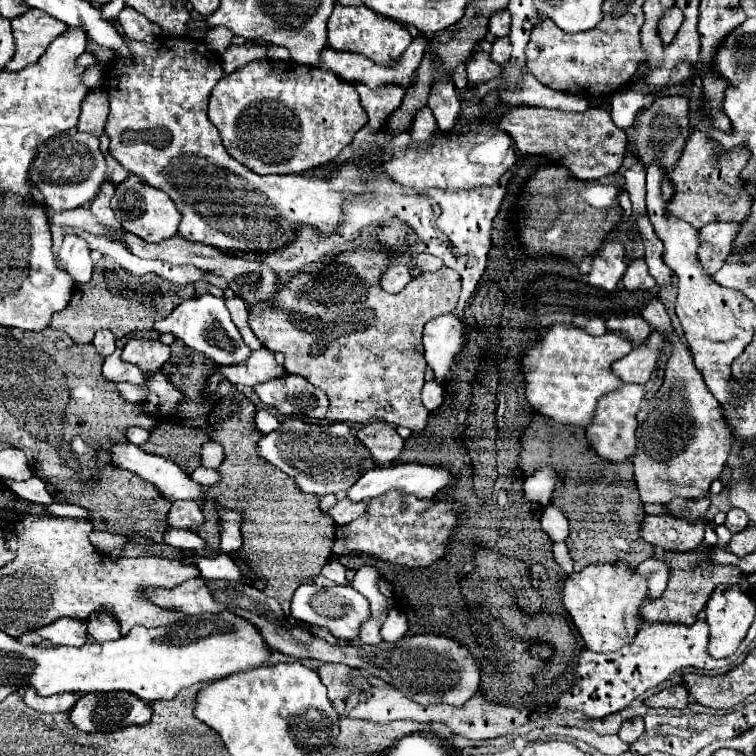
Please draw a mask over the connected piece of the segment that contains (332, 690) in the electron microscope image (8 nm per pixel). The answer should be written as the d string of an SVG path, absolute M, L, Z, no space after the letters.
M322 664L318 668L318 676L328 688L328 698L330 700L346 700L352 690L362 690L366 692L366 676L360 670L354 670L344 664Z

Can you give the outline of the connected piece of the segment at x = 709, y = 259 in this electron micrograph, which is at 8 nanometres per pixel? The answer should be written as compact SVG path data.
M712 222L698 232L698 260L704 264L704 272L714 276L732 252L732 240L740 230L738 222Z

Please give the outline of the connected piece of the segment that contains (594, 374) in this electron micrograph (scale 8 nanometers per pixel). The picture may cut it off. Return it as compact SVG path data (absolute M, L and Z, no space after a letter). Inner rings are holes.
M554 322L544 338L536 340L522 356L526 400L546 418L558 424L590 426L596 404L602 396L618 390L622 380L612 372L612 364L632 352L632 342L616 332L592 336L574 324Z

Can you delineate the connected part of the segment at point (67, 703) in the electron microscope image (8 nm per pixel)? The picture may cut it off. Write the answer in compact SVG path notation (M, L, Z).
M26 688L26 694L24 694L24 700L30 708L36 708L40 712L70 712L72 710L72 704L78 702L78 694L54 694L54 696L38 696L34 692L34 688Z

